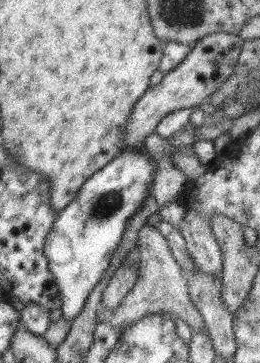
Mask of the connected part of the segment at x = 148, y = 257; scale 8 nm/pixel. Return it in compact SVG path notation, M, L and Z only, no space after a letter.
M146 224L139 231L138 251L140 256L137 280L133 288L125 295L123 302L111 313L106 314L106 322L112 327L128 326L148 314L166 313L176 319L185 321L192 332L207 333L205 321L192 300L189 298L187 279L181 272L181 267L172 255L167 239L156 226Z

